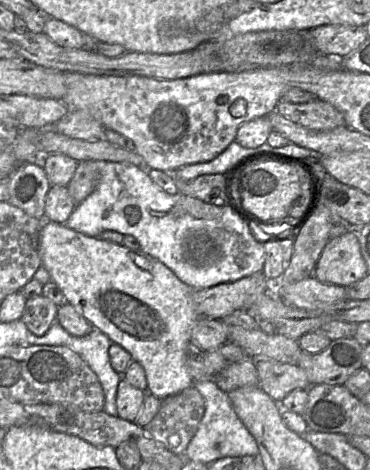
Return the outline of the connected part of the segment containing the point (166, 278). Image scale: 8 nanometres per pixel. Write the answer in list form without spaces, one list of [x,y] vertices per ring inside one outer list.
[[[44,221],[42,225],[39,236],[39,255],[42,266],[49,272],[51,281],[55,282],[60,287],[66,297],[66,301],[73,305],[94,328],[105,333],[113,343],[126,349],[131,354],[133,361],[137,361],[143,366],[147,380],[147,393],[151,393],[159,399],[164,399],[193,386],[194,379],[187,368],[187,348],[192,341],[192,329],[200,316],[193,300],[193,289],[181,281],[171,269],[158,259],[141,250],[133,251],[123,244],[115,244],[107,242],[99,237],[88,236],[69,228],[66,224],[60,224],[53,221]]]

